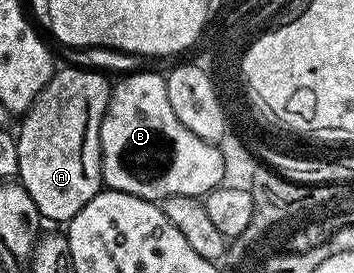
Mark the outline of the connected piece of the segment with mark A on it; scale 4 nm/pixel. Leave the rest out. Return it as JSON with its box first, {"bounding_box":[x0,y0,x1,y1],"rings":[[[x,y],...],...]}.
{"bounding_box":[16,66,112,222],"rings":[[[81,66],[65,67],[55,71],[54,77],[21,117],[22,125],[16,129],[19,148],[16,179],[28,194],[32,194],[32,202],[36,202],[36,210],[46,222],[69,222],[104,188],[100,126],[104,122],[112,84],[101,71]]]}

